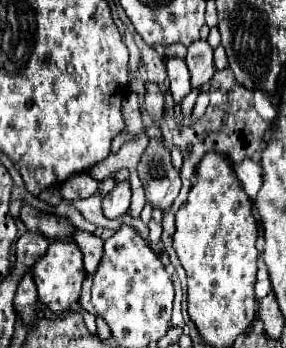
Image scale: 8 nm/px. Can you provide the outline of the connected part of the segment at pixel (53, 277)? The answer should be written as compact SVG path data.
M51 240L47 252L35 262L33 266L33 280L37 284L37 294L43 306L47 306L51 312L63 312L71 308L81 294L83 278L87 276L83 268L83 254L75 242L61 242Z

